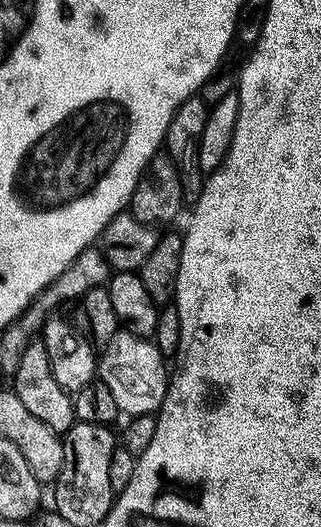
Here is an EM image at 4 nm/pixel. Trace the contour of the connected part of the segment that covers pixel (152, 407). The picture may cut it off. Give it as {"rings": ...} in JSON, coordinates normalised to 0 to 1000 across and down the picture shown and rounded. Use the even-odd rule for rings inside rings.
{"rings":[[[377,628],[321,664],[318,721],[330,734],[343,734],[343,750],[355,750],[355,765],[368,765],[389,793],[495,786],[517,765],[530,693],[511,687],[511,670],[486,651],[483,645]]]}

